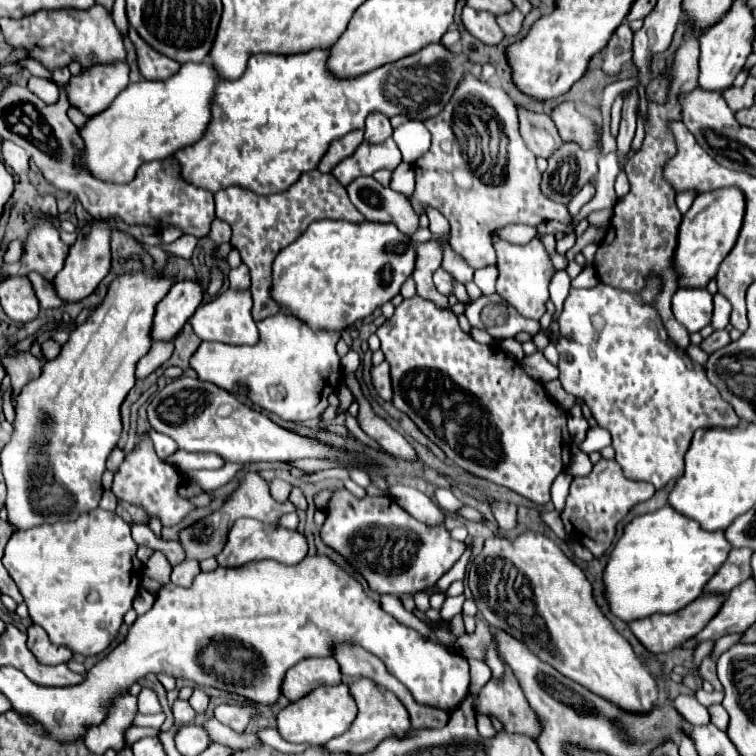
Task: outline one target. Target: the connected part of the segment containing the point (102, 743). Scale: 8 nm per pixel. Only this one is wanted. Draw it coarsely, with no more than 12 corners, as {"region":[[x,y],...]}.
{"region":[[118,694],[106,718],[86,730],[86,746],[96,754],[126,748],[136,698]]}

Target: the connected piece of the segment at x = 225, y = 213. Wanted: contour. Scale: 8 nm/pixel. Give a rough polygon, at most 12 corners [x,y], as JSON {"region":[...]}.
{"region":[[332,174],[278,194],[214,194],[252,276],[256,322],[284,310],[272,262],[316,220],[364,216]]}

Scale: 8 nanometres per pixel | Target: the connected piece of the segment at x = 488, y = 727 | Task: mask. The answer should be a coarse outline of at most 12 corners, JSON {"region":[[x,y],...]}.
{"region":[[478,716],[478,732],[492,738],[496,728],[490,718]]}

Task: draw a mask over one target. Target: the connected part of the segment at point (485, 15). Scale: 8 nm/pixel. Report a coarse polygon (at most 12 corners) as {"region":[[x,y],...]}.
{"region":[[464,6],[462,22],[482,44],[496,46],[504,38],[490,12]]}

